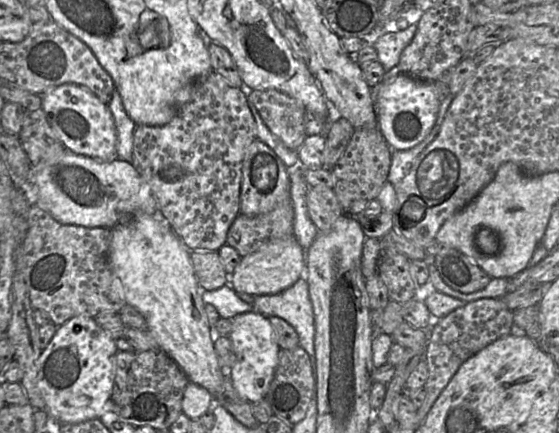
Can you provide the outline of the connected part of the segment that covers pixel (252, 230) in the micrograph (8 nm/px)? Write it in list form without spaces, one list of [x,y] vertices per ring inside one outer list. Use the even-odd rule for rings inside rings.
[[[290,197],[262,215],[238,214],[232,222],[226,245],[236,249],[241,257],[256,251],[265,242],[293,235],[294,208]]]

